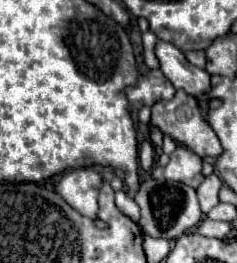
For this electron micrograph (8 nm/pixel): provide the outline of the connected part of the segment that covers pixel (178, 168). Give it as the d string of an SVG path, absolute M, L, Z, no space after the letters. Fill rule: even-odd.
M178 145L178 149L174 149L170 155L170 163L166 167L156 167L152 171L152 177L160 181L166 181L166 179L180 181L196 189L204 181L202 159L190 149L186 149L184 145Z

